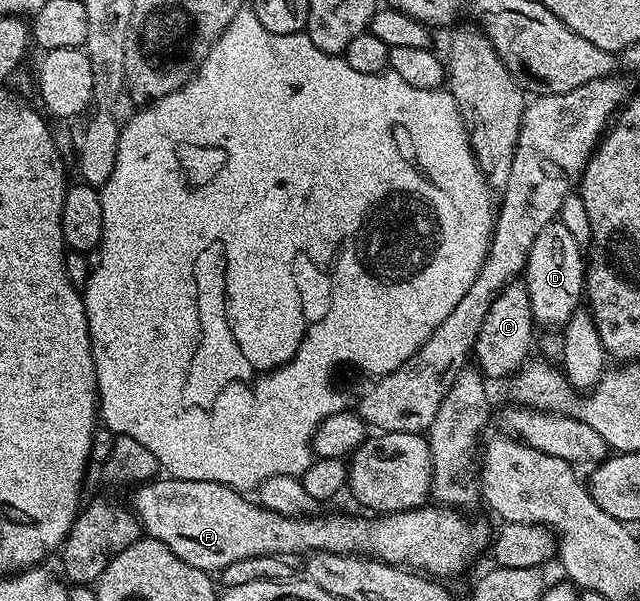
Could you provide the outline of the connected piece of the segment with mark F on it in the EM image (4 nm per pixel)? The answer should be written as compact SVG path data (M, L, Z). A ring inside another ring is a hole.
M158 478L153 482L139 484L133 489L134 512L142 523L142 528L151 540L164 542L172 554L184 558L197 568L203 568L211 574L217 573L231 562L240 562L242 558L257 556L281 556L283 558L301 557L312 552L345 552L383 560L385 564L409 566L421 570L434 578L458 576L482 551L487 551L492 536L486 533L486 524L482 520L469 520L469 515L452 508L441 506L423 506L407 512L387 512L375 515L374 520L365 520L362 516L281 516L262 507L257 502L249 504L247 497L237 488L229 488L220 482L196 482L195 480L176 480Z

